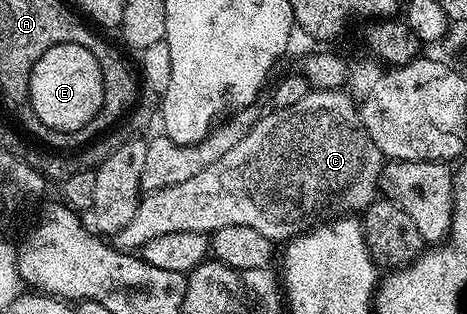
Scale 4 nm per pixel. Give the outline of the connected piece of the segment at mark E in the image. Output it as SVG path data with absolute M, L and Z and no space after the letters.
M62 44L53 46L37 58L37 66L33 66L29 78L29 94L31 109L35 117L52 133L66 132L72 134L81 130L95 117L103 101L104 78L97 58L85 50L85 46Z

